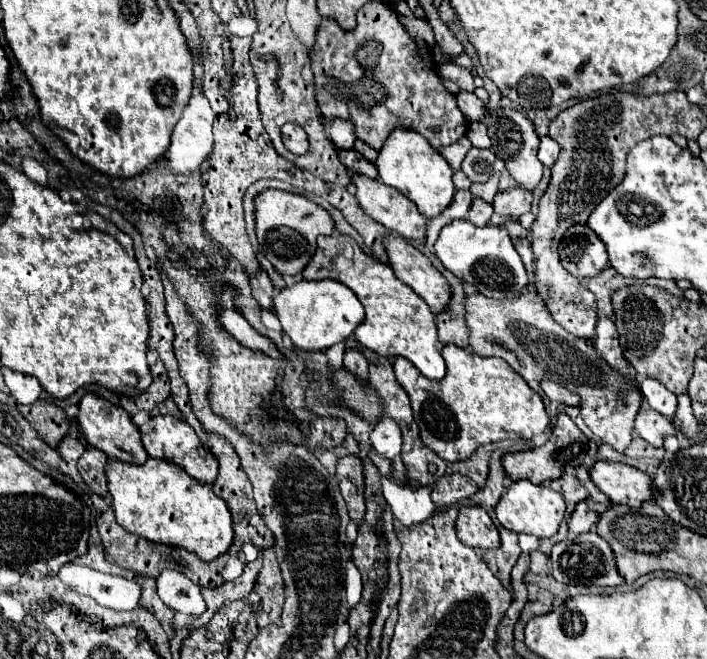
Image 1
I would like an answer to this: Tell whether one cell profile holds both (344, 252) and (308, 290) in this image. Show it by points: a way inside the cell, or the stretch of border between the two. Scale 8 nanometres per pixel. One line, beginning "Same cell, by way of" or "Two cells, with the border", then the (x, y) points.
Two cells, with the border (302, 280), (333, 279), (354, 291), (360, 303), (364, 306), (365, 317), (353, 333)

